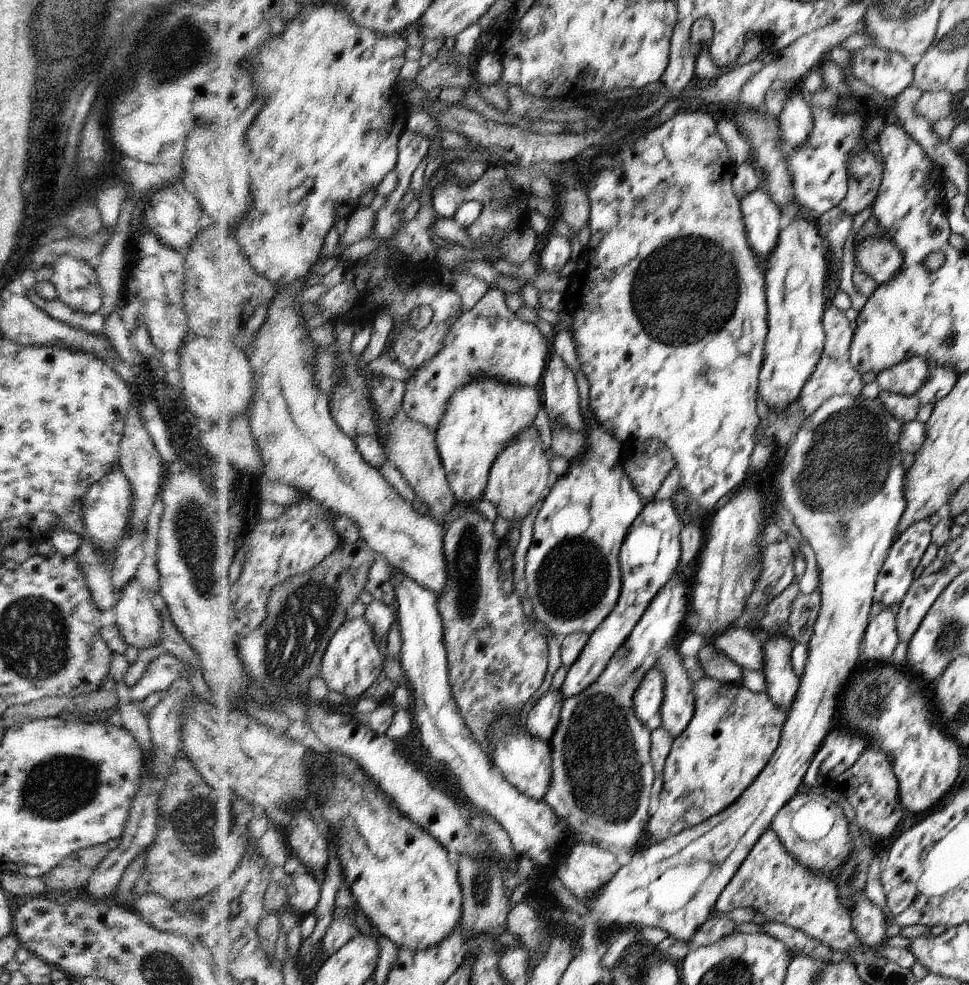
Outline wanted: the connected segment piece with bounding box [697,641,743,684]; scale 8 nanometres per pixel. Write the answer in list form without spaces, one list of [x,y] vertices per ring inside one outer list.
[[[712,641],[704,644],[699,650],[697,659],[706,676],[726,684],[741,684],[743,678],[741,666],[730,660],[722,651],[719,651]]]

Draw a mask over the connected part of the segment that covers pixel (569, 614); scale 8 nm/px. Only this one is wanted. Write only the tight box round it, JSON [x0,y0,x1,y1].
[525,419,644,638]

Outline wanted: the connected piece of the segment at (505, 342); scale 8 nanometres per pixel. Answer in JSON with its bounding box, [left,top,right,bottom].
[402,288,550,433]

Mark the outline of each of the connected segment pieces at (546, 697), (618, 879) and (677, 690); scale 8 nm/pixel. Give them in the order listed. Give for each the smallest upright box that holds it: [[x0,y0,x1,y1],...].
[[525,690,564,742],[584,394,907,951],[657,645,696,738]]

